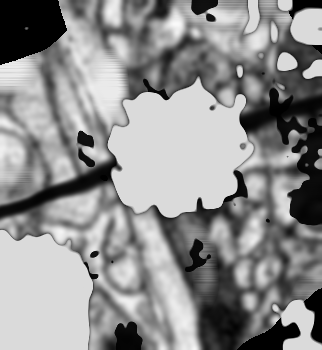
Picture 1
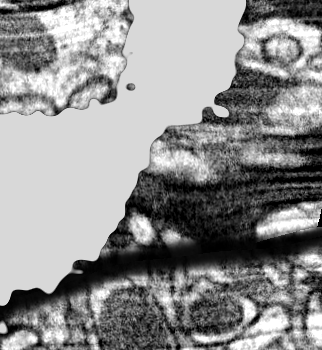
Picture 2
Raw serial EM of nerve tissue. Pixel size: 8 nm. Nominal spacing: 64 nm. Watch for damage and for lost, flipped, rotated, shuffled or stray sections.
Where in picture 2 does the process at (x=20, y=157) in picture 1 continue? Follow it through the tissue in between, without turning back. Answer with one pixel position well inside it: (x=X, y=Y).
(x=281, y=50)

